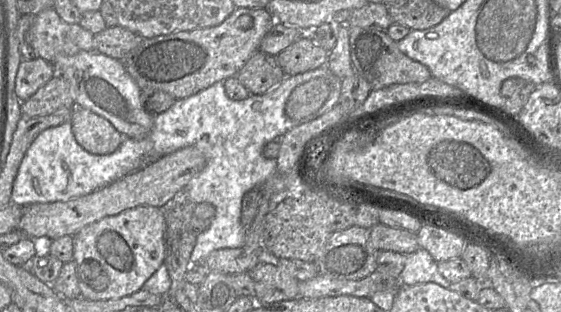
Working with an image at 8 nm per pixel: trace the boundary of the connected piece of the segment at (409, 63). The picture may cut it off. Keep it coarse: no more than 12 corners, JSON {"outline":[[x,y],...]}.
{"outline":[[350,27],[355,72],[372,90],[423,83],[425,65],[384,30]]}

